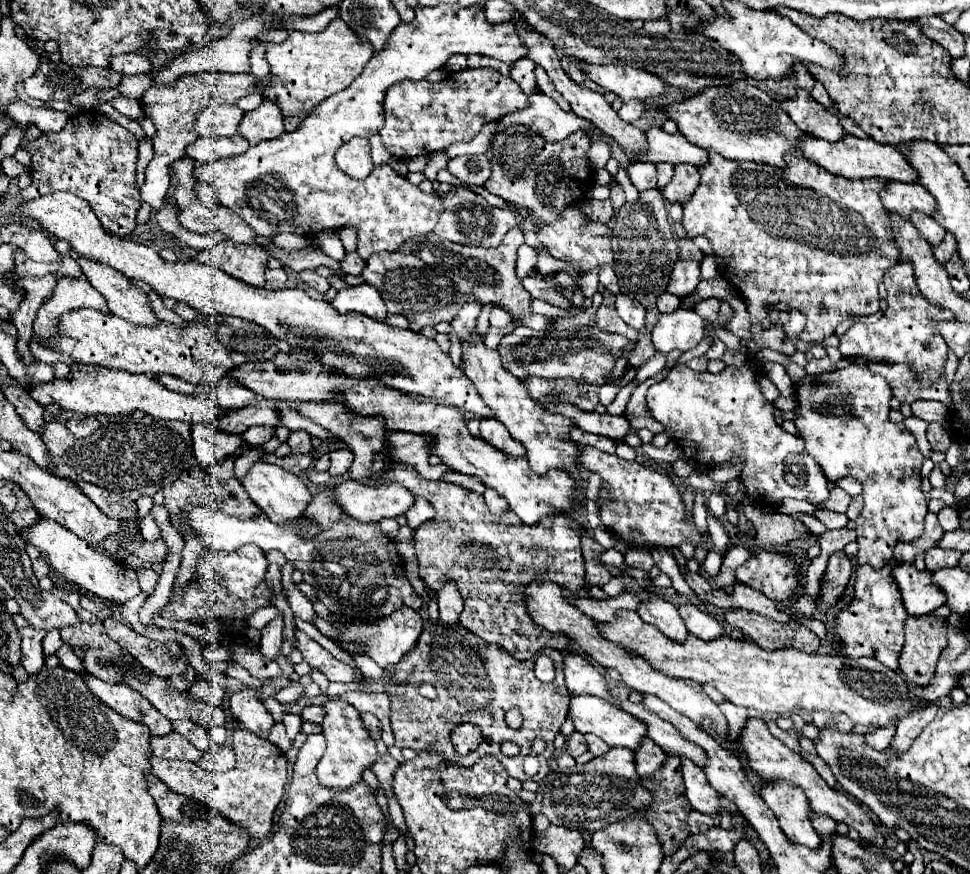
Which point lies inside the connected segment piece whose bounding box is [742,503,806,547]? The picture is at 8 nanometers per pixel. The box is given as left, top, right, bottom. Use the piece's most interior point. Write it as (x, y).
(777, 528)

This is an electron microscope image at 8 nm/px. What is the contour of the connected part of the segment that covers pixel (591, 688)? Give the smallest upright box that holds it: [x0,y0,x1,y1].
[564,653,610,699]

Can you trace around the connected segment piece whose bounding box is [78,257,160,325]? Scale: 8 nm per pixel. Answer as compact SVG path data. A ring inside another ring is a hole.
M86 257L78 259L88 283L98 289L108 301L112 315L118 315L134 325L158 325L160 319L150 307L150 299L142 293L126 275L120 275L108 265L90 261Z

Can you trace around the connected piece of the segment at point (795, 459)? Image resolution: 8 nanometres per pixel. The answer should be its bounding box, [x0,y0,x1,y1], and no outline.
[648,361,828,505]

